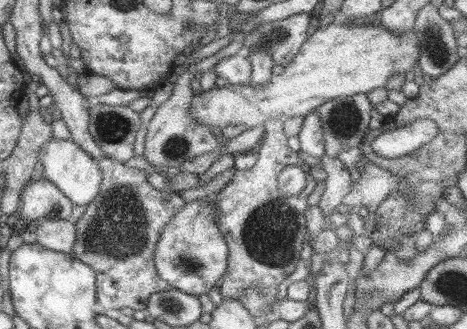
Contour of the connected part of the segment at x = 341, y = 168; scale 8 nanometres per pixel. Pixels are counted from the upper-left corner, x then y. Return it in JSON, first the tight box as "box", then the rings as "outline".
{"box":[317,154,351,223],"outline":[[[323,154],[320,166],[326,171],[325,189],[317,207],[323,211],[327,223],[329,215],[343,203],[343,197],[351,189],[351,176],[347,166],[336,157]]]}

